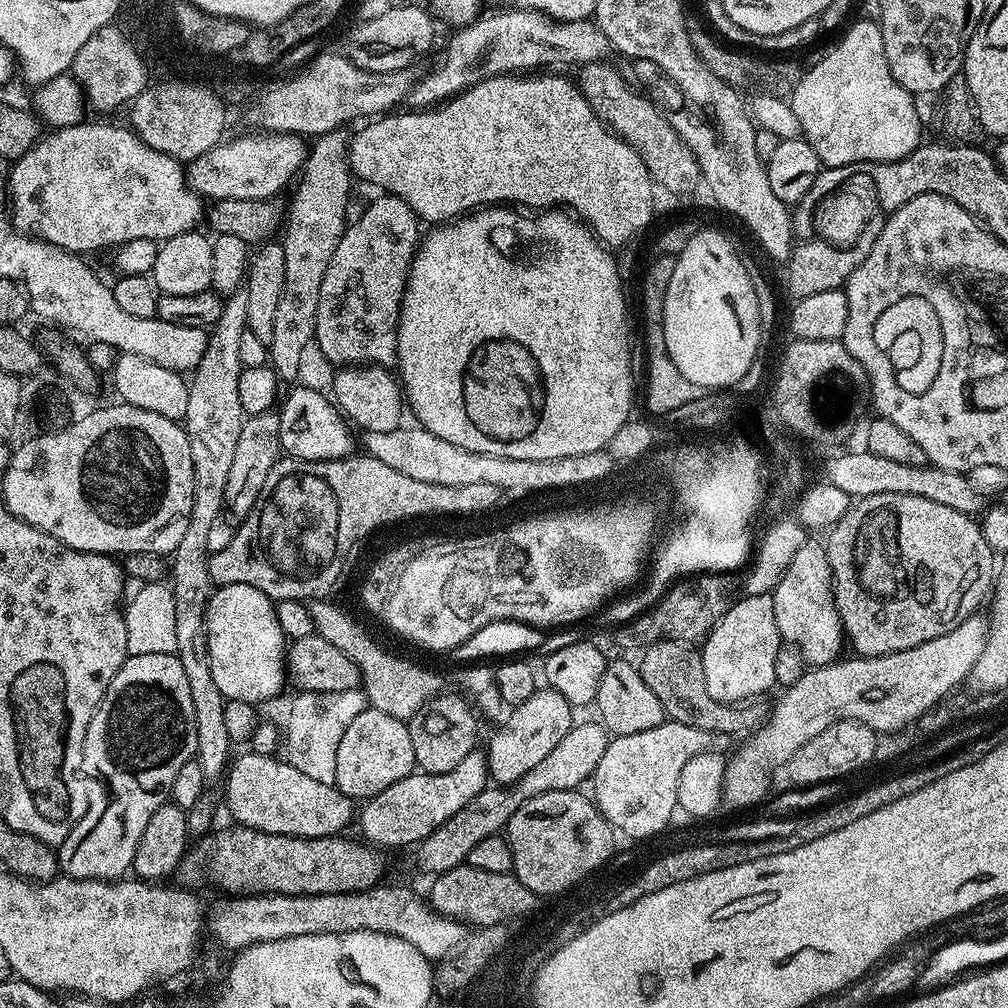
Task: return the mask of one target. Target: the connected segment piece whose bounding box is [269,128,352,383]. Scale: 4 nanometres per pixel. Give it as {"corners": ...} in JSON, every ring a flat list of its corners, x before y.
{"corners":[[339,128,334,131,329,131,327,133,321,134,317,137,313,144,309,147,307,151,306,159,303,166,300,169,298,176,298,181,301,180,290,200,290,204,287,208,284,216,284,227,282,230,282,236,284,232,284,238,281,237,280,243,284,250,284,282,282,292,280,294,280,300,278,300,277,309,275,311,274,317,274,329,272,331,272,338,269,342,269,363,272,370,275,372,277,379,279,381,284,381,293,383,296,380,297,370,298,370,298,361,300,361,300,351,304,349,304,346,310,344,315,339,316,332,316,316,318,308,318,297,319,291,322,286,322,278,325,276,326,268,329,265,330,258,333,257,334,250,337,249,338,242,341,241,341,236,344,233,348,225,348,217,346,218,346,210,348,208,348,196,350,194,350,182,352,183,351,168,348,166,348,142,350,139,350,134,347,129]]}

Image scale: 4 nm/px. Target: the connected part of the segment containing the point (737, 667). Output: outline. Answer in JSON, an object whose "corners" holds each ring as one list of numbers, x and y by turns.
{"corners":[[741,595,733,603,730,610,714,626,714,630,702,645,700,657,702,658,702,670,706,690,710,690,710,698,718,698,718,702,727,704,738,704,741,700,754,700,763,697,763,692,771,690,777,683,775,676,775,658,782,647,782,639,778,630,778,623,775,622,774,602,771,595,749,596]]}

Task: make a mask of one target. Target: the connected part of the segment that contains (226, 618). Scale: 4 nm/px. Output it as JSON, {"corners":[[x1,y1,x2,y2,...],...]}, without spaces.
{"corners":[[222,584,204,609,210,673,225,701,259,705,286,688,286,637,278,626,275,605,262,590,245,584]]}

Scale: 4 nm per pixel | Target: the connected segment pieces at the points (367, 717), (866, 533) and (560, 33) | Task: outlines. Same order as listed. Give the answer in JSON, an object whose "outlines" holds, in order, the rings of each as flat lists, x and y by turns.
{"outlines":[[[369,706,350,722,350,726,346,726,346,734,342,734,342,742,338,742,334,778,337,790,353,802,363,802,382,794,386,786,394,786,394,782,416,771,412,729,405,721,390,718,390,714,382,714,382,710]],[[874,494,859,497,847,513,827,533,826,547,830,570,832,571,832,586,835,589,837,614,840,616,843,628,843,639,847,647,853,648,856,656,885,656,902,650,916,648,922,642,930,642,930,638,938,638,946,634,955,624,960,623,962,613,972,614,977,611,980,599,994,584,993,548,983,537,981,525,967,512,950,510,950,506,942,506,939,502,930,502,930,498,918,498,914,494]],[[509,8,506,12,481,15,473,24,453,31,432,69,413,83,407,103,413,109,423,110,491,76,526,74,531,70,547,69,544,68,547,64,589,64,591,60,604,60,610,52,607,38,591,19,555,21,540,12]]]}

